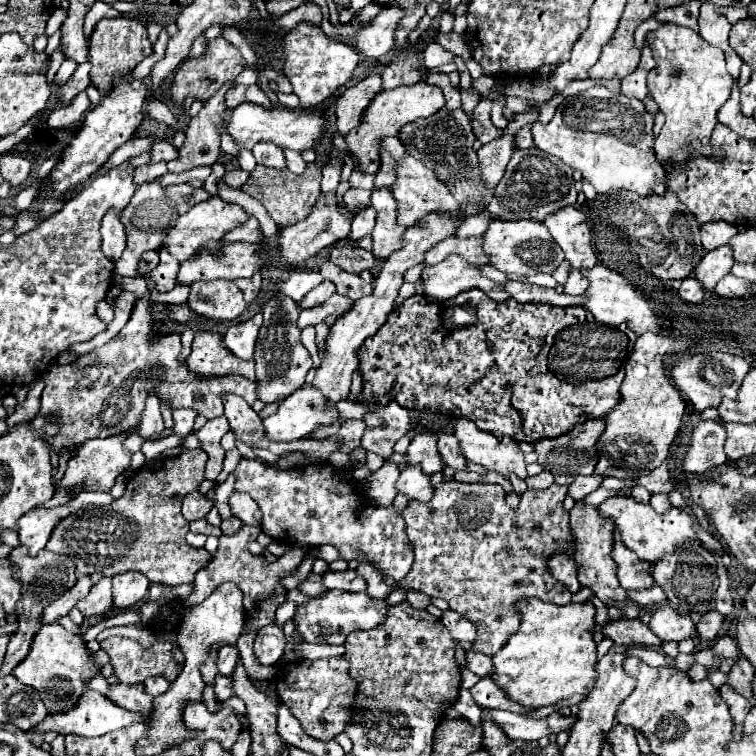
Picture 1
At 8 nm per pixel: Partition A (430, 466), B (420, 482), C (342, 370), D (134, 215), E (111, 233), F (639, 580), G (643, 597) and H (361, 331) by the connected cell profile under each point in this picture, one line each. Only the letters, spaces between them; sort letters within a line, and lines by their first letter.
A
B
C H
D
E
F
G

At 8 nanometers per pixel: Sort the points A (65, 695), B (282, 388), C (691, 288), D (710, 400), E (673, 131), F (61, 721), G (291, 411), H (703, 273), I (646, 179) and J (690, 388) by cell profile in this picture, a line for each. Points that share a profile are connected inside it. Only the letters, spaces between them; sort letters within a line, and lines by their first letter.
A
B
C
D J
E
F
G
H
I

